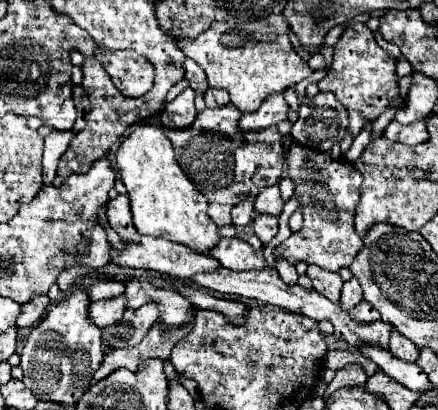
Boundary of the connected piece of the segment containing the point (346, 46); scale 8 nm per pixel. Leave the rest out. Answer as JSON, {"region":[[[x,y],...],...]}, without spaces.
{"region":[[[351,23],[339,37],[333,53],[333,63],[323,81],[319,81],[319,91],[331,91],[339,103],[349,113],[347,131],[357,137],[365,123],[375,121],[387,107],[403,107],[399,97],[399,77],[396,59],[387,55],[373,37],[373,31],[365,23]]]}

